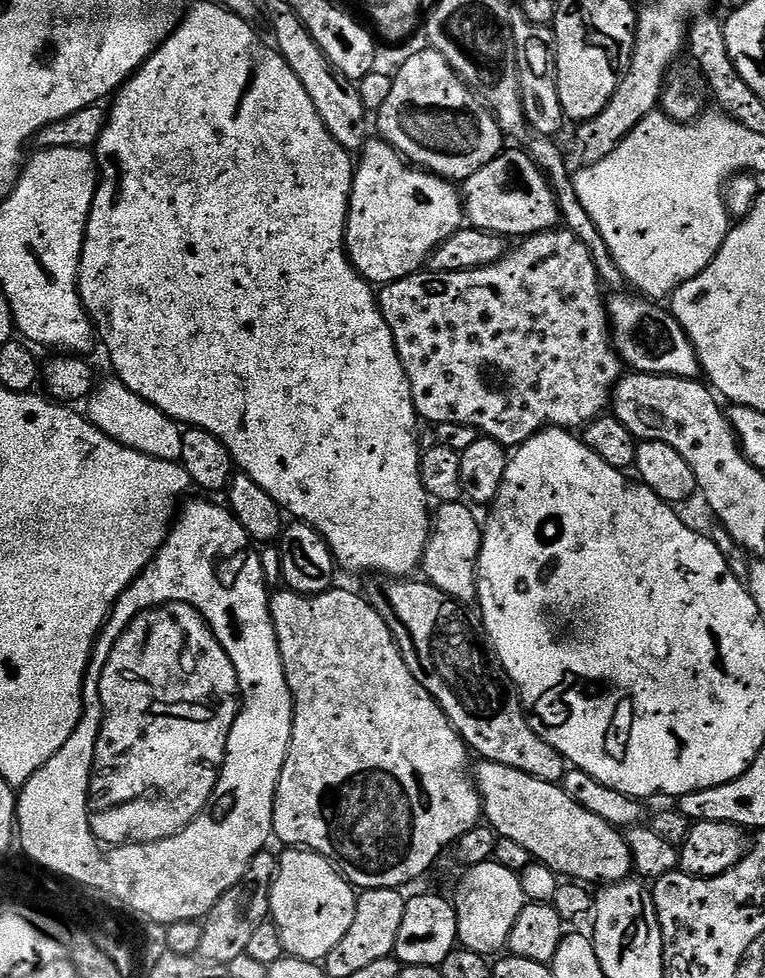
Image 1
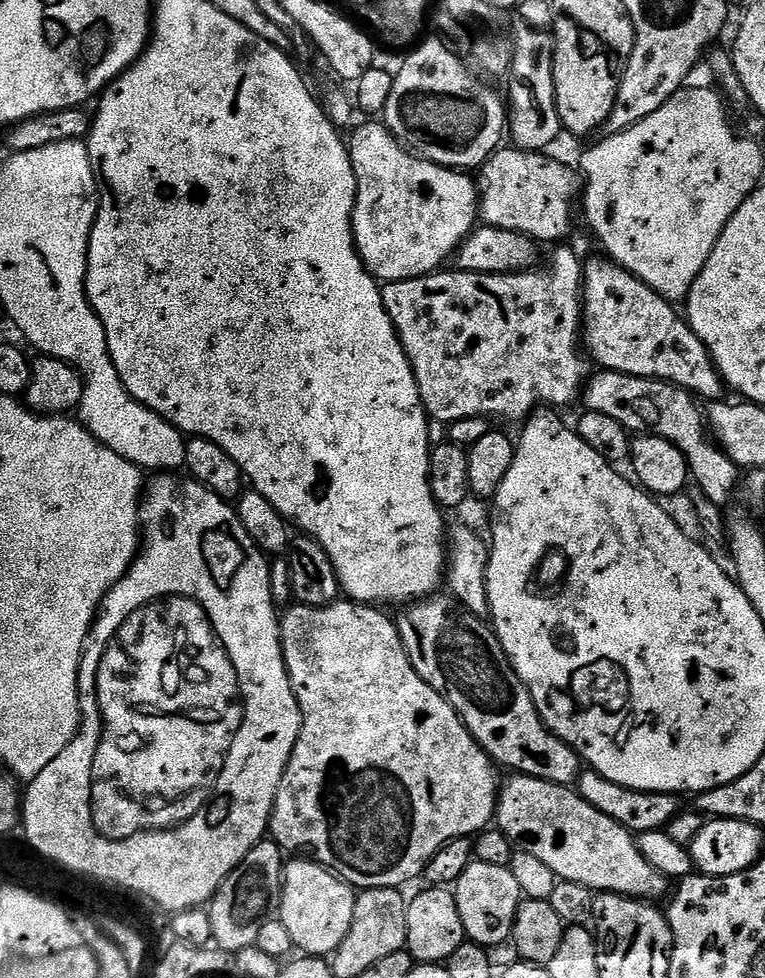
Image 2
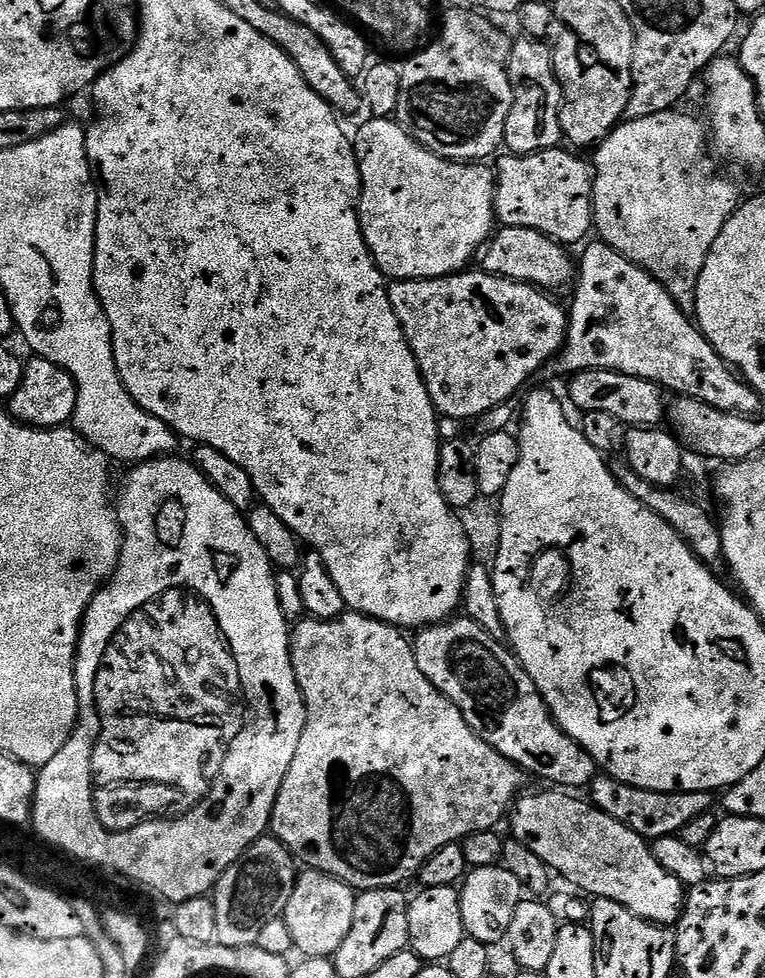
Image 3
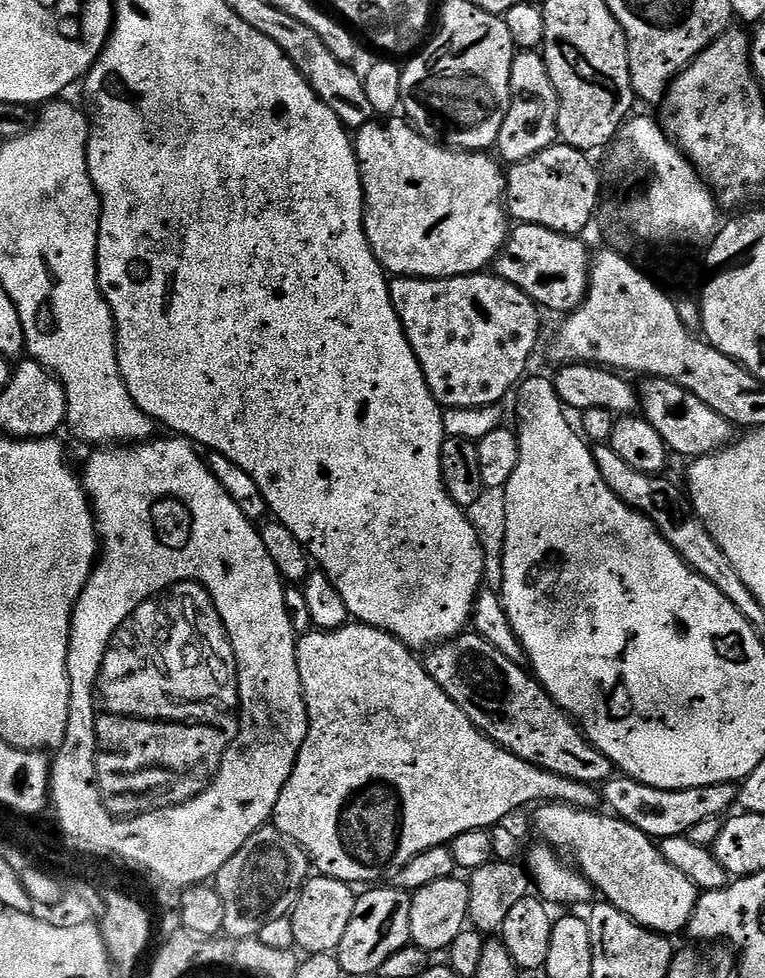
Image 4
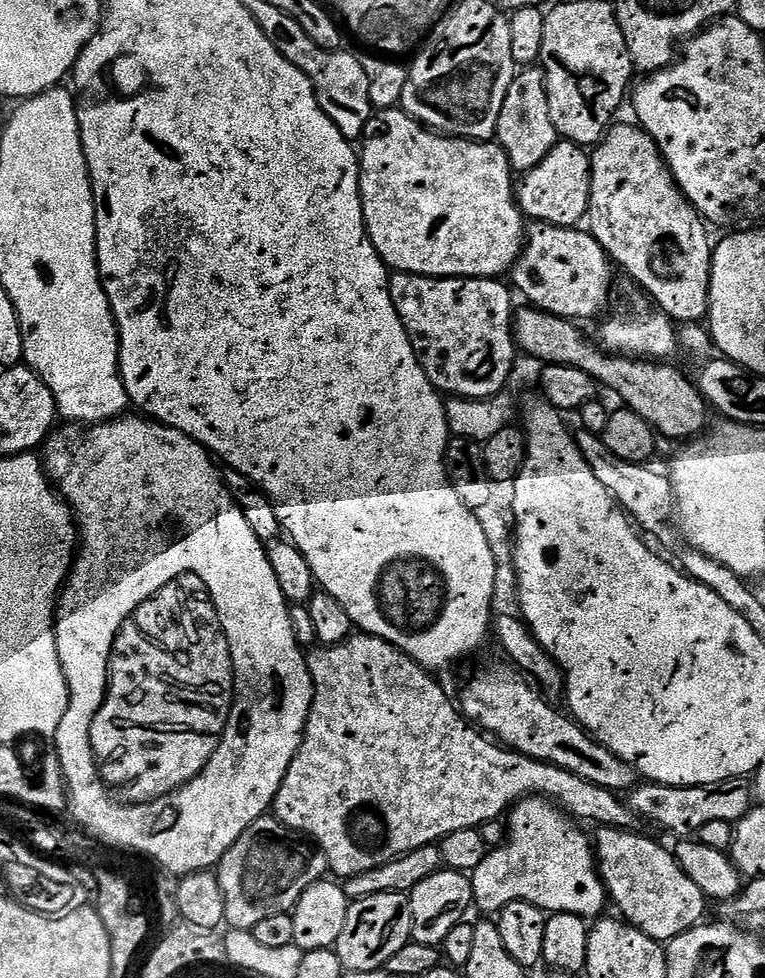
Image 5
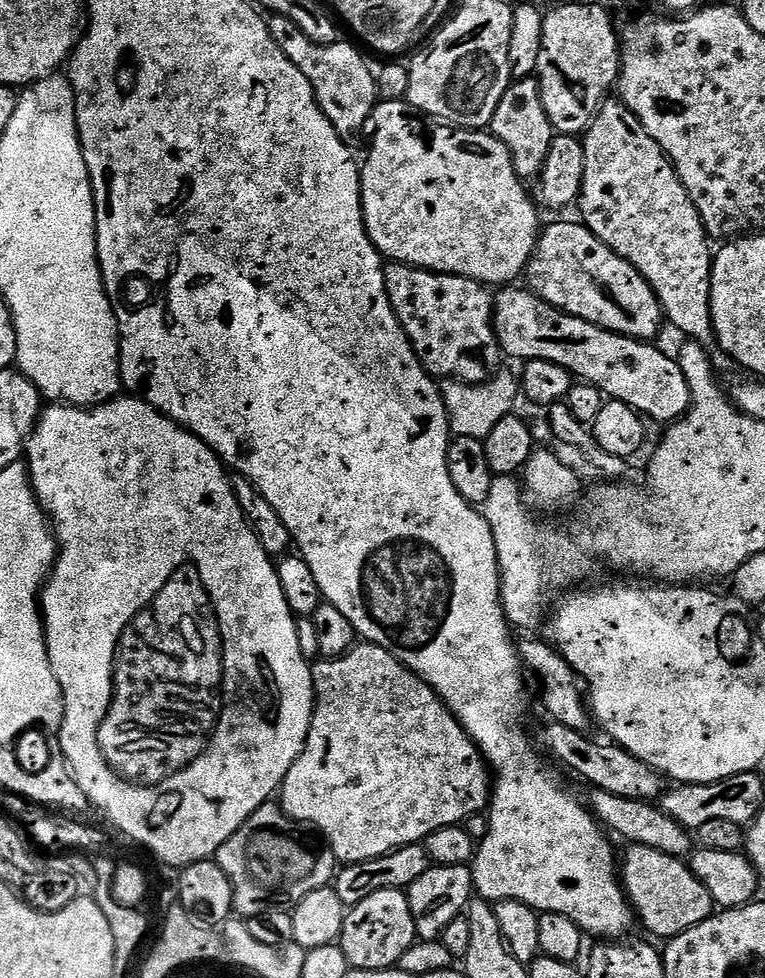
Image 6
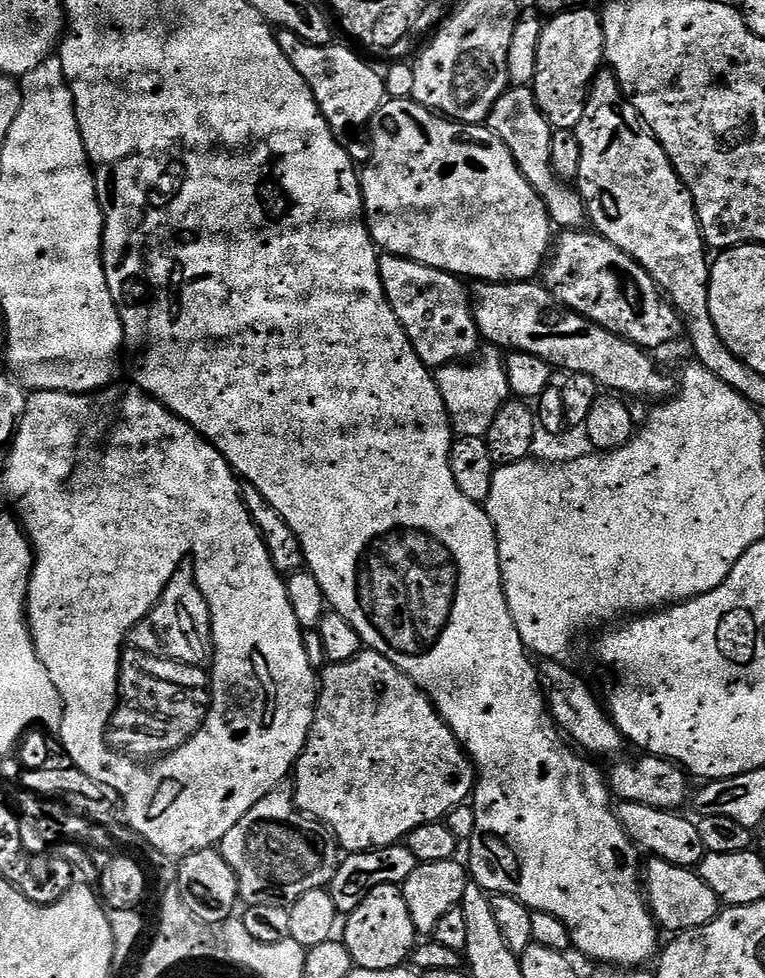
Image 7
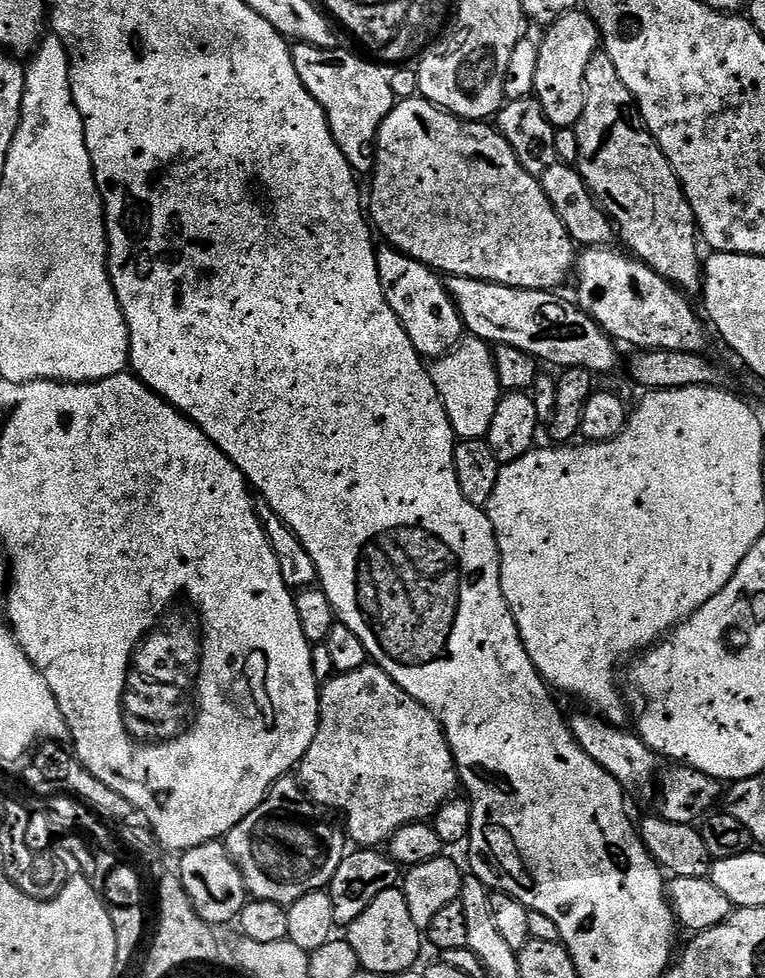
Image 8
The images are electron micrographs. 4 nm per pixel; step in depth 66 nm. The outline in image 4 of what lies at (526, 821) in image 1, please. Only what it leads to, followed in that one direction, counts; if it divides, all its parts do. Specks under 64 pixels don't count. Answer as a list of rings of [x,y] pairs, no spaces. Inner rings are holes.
[[[547,802],[541,803],[536,810],[532,824],[544,839],[541,841],[574,862],[607,903],[622,910],[635,924],[669,938],[687,929],[698,899],[697,886],[666,860],[661,845],[651,836],[600,810]]]

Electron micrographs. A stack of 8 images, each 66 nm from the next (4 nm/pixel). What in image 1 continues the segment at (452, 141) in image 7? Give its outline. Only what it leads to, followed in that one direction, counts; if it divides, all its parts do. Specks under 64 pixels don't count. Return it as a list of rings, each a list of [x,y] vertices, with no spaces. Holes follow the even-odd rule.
[[[383,138],[369,139],[360,149],[344,242],[349,260],[369,284],[383,286],[415,276],[435,248],[465,224],[462,192],[453,181],[413,166]]]

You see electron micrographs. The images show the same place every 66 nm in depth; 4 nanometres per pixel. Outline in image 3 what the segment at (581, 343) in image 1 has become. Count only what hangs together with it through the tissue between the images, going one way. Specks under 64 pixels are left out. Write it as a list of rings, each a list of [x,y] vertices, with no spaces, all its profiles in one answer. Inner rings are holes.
[[[464,270],[459,274],[443,276],[437,280],[392,280],[388,285],[390,306],[402,326],[404,337],[414,354],[414,358],[418,362],[424,385],[432,399],[432,405],[436,407],[436,411],[441,417],[461,422],[472,420],[475,416],[480,416],[483,412],[488,412],[491,408],[496,408],[499,404],[506,403],[531,376],[535,377],[544,363],[551,359],[552,356],[557,355],[564,347],[569,318],[569,313],[563,307],[560,309],[548,297],[551,295],[547,291],[535,288],[532,284],[520,284],[517,280],[505,280],[503,276],[491,276],[489,272],[483,270],[472,271]]]

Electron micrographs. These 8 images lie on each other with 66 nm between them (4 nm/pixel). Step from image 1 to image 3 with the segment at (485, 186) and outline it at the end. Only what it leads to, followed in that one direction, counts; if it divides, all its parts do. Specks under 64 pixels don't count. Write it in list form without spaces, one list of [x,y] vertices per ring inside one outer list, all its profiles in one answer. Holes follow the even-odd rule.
[[[563,147],[545,148],[543,152],[532,152],[528,156],[504,154],[494,164],[496,178],[496,218],[503,227],[522,226],[526,230],[538,230],[559,244],[571,246],[579,240],[589,239],[588,231],[593,231],[592,179],[593,169],[587,159],[579,160],[577,153],[563,152]]]

